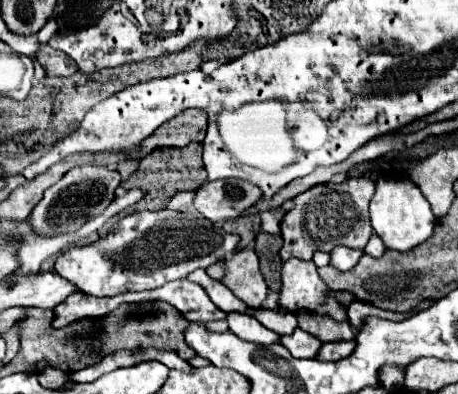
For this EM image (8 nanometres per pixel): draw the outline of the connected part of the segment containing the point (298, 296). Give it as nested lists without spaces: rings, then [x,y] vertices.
[[[291,258],[283,264],[281,276],[283,276],[283,286],[279,292],[281,294],[279,304],[285,310],[295,312],[299,308],[305,308],[321,314],[329,312],[329,316],[335,320],[347,318],[343,306],[335,300],[333,292],[329,292],[329,288],[319,278],[313,260],[303,262],[299,258]]]

